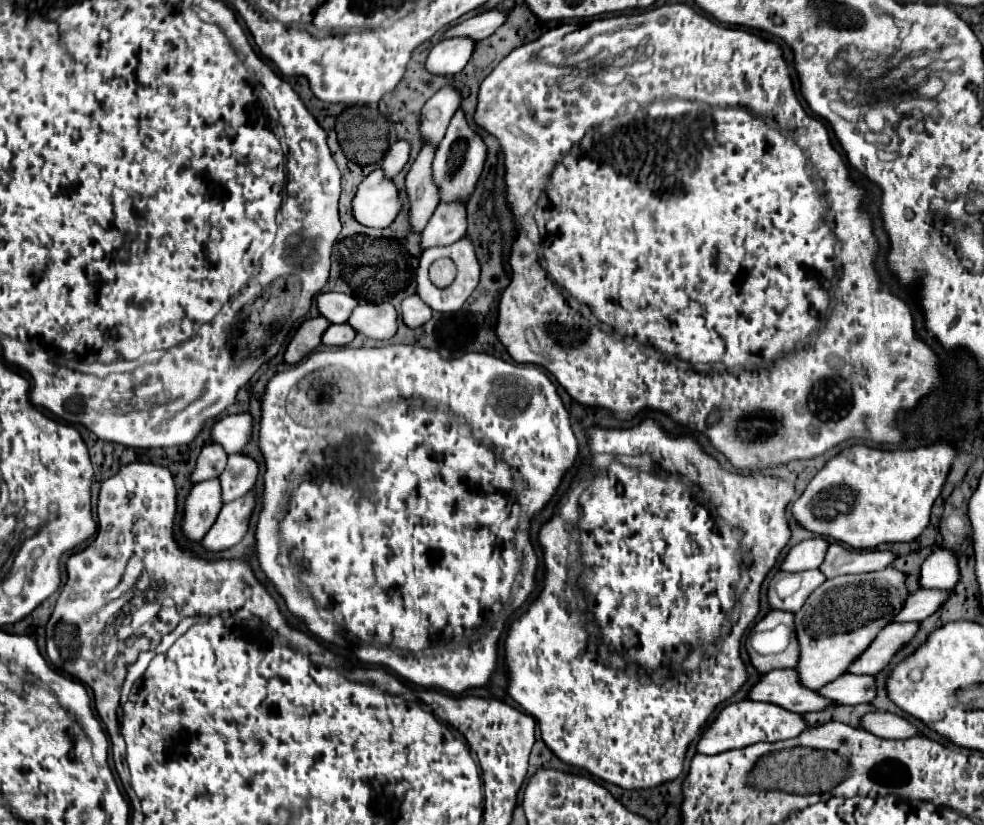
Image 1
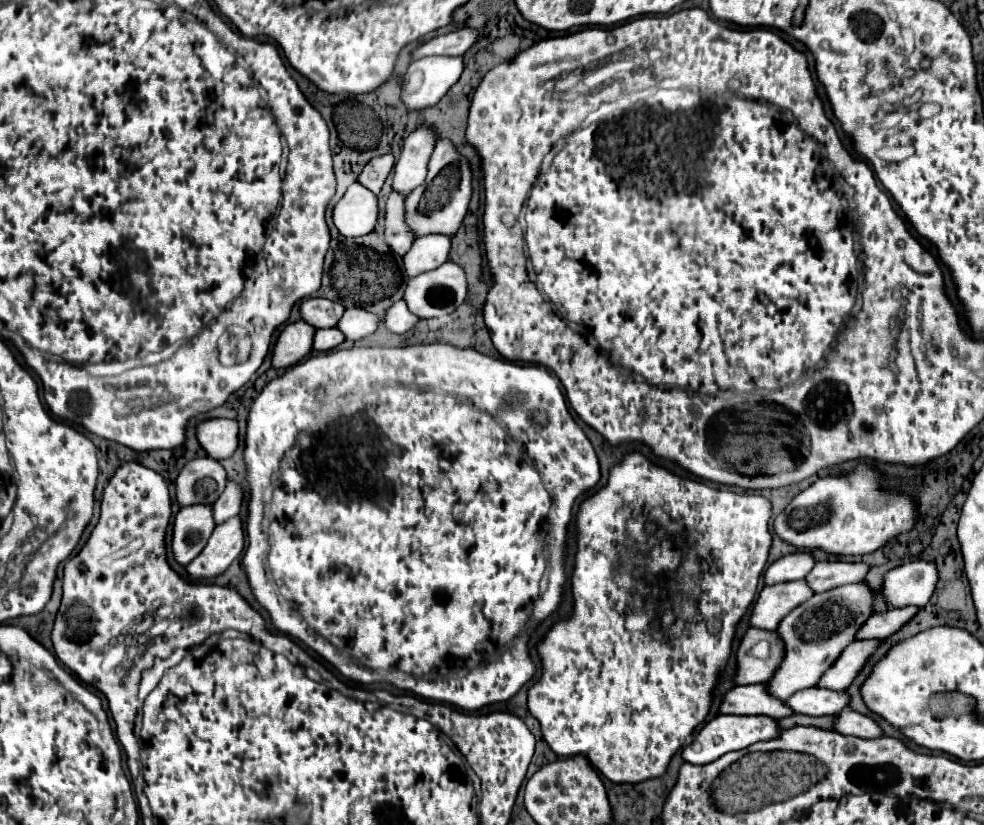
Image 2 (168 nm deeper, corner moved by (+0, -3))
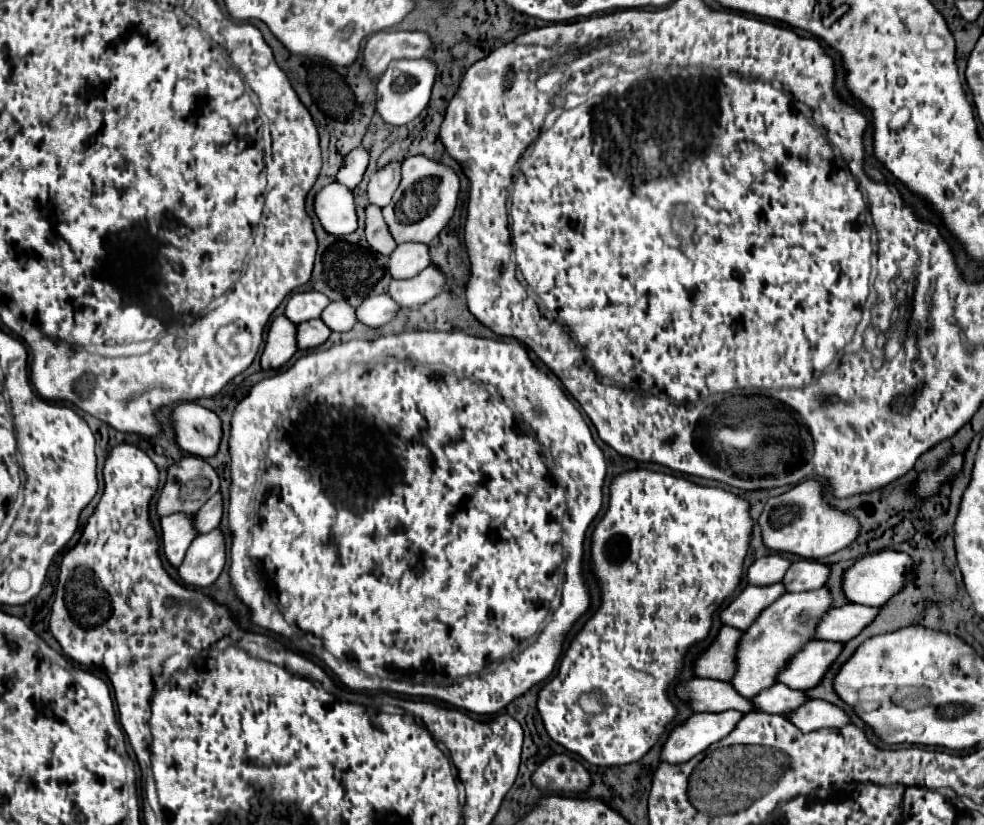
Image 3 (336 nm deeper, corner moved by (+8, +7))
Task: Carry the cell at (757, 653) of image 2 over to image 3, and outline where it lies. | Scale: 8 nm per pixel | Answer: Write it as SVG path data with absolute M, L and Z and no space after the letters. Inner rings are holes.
M723 626L711 642L711 646L693 662L695 676L725 682L731 680L731 676L735 674L735 654L741 634L743 632L731 626Z

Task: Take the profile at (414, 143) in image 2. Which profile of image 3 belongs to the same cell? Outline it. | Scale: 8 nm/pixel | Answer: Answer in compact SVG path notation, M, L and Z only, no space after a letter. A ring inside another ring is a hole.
M389 162L385 168L377 170L371 180L369 180L369 186L367 186L367 202L373 204L373 206L379 206L379 208L385 208L397 186L399 186L399 170L401 170L401 164L399 162Z

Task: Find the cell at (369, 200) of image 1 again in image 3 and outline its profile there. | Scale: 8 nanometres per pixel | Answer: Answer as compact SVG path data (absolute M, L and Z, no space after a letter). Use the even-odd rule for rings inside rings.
M337 182L325 186L315 196L313 210L327 234L345 236L357 230L353 192Z

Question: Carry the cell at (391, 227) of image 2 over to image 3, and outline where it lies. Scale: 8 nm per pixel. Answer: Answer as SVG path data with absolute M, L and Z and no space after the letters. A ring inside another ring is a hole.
M367 206L367 210L365 210L365 238L367 238L369 246L383 256L389 256L397 246L389 234L387 224L383 222L381 210L377 206Z

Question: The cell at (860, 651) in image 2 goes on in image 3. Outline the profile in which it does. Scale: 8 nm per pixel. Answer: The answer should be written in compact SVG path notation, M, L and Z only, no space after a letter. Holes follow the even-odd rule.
M811 640L799 648L799 652L787 662L783 672L779 672L777 682L793 690L811 690L815 688L831 662L839 656L843 644L839 642L819 642Z

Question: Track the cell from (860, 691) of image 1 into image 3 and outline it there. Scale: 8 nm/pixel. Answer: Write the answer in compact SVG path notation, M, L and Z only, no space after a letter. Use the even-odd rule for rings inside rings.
M775 682L771 688L759 692L757 696L751 698L751 704L757 712L767 712L767 714L785 714L787 710L795 710L807 700L805 692L801 690L791 690L779 682Z

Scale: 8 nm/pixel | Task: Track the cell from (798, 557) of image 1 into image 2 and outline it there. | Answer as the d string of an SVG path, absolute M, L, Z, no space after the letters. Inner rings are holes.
M793 552L777 562L773 562L765 572L765 584L779 584L789 580L805 578L815 566L815 558L811 552Z

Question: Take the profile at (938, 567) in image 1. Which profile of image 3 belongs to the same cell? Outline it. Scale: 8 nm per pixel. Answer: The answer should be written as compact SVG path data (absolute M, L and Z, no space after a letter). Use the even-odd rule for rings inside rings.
M881 550L859 558L841 578L841 590L851 604L863 606L883 606L891 596L895 596L913 578L913 560L903 552Z

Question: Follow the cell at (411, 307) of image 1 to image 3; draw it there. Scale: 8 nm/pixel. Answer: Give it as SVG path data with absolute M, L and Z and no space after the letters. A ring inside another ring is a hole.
M379 294L363 300L363 304L357 308L357 320L369 328L379 328L391 322L397 310L399 306L395 306L395 302L387 298L387 294Z

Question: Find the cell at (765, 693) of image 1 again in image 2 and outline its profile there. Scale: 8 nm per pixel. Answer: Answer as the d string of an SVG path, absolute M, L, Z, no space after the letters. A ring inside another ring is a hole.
M751 684L751 686L735 686L727 692L721 708L721 714L765 714L775 720L791 716L791 708L783 700L775 700L771 692L767 692L767 684Z

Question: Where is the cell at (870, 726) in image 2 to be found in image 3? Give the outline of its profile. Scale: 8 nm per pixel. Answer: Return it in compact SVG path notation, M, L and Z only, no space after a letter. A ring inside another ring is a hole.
M807 700L803 706L785 714L789 722L793 722L801 732L811 732L819 728L841 728L849 724L847 714L825 702L825 700Z

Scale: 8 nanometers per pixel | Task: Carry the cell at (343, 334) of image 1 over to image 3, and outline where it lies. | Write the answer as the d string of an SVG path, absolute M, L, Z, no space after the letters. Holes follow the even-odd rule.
M307 320L301 322L297 326L297 346L301 350L309 350L309 348L317 348L321 346L327 338L329 338L331 330L325 326L323 320Z

